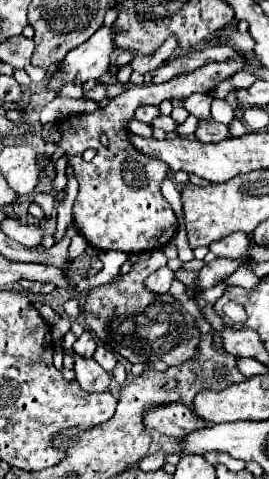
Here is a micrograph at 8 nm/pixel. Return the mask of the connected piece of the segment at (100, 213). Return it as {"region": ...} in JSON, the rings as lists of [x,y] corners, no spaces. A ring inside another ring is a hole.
{"region":[[[223,61],[223,63],[207,63],[193,73],[183,73],[173,77],[161,85],[139,85],[131,87],[119,97],[111,99],[105,111],[83,113],[73,119],[61,121],[61,129],[65,129],[65,137],[61,139],[61,147],[67,151],[69,165],[75,169],[75,177],[79,181],[79,197],[73,207],[75,229],[87,239],[93,249],[99,251],[123,251],[123,253],[143,253],[161,249],[171,241],[177,231],[177,219],[171,205],[163,199],[159,185],[167,177],[169,167],[163,161],[157,161],[149,155],[137,153],[127,143],[127,121],[133,117],[139,105],[159,105],[165,99],[185,99],[191,93],[211,93],[215,85],[237,71],[245,69],[245,63]],[[107,133],[109,147],[105,149],[99,143],[99,135]],[[87,149],[95,149],[95,157],[91,161],[83,159]]]}

